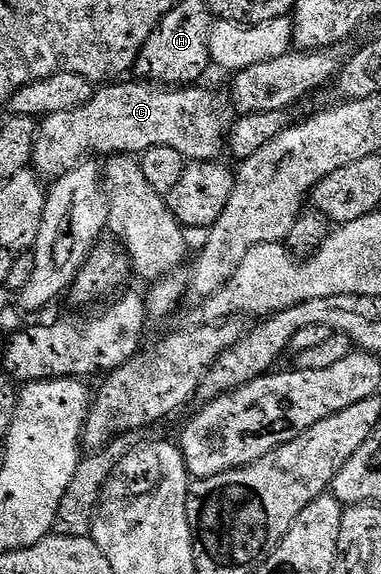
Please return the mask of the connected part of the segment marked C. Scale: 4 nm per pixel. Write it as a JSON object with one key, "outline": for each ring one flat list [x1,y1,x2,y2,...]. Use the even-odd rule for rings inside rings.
{"outline":[[120,79,114,83,104,84,102,87,96,88,93,99,89,99,89,103,85,103,85,107,77,107,77,111,57,111,57,115,47,115,42,118,41,128,38,130,38,137,35,140,35,149,32,151,33,168,40,178,58,179,65,174,73,171,78,165,84,164,94,153,107,153,106,155,141,155,145,151,149,151,149,147,173,147,177,151,181,151,181,155,187,158,188,162,197,161,214,161,224,152,225,149,225,125,219,118,219,109,215,106,215,97,207,89,199,89,203,87,160,87,152,85,146,81,138,79]]}

